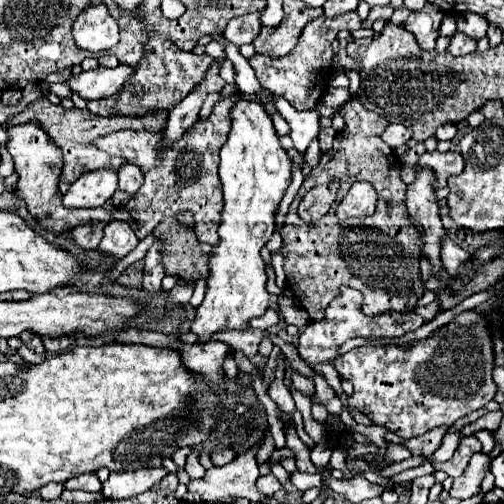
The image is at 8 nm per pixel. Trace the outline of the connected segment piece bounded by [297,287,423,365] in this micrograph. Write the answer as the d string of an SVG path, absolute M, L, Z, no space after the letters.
M341 287L341 297L337 297L325 311L325 319L313 321L299 337L299 355L309 365L335 363L339 347L353 337L403 337L423 325L423 319L417 313L383 313L377 317L367 317L361 313L361 293L351 287Z

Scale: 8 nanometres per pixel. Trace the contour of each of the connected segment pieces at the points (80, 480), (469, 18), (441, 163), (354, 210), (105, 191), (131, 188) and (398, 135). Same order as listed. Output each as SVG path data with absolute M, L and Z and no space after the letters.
M85 473L85 475L73 477L73 479L65 481L65 483L63 483L63 487L65 487L65 489L69 489L69 491L75 491L75 489L93 491L93 493L101 491L101 483L99 483L99 479L97 479L97 475L95 475L95 473Z
M465 13L465 15L457 15L457 29L461 33L465 33L467 37L479 41L481 37L487 35L487 21L481 19L481 15L473 15L473 13Z
M447 151L447 153L423 153L419 157L421 167L431 167L435 171L435 187L445 187L447 179L451 175L459 175L463 171L463 155L459 151Z
M355 183L355 187L349 189L349 193L337 206L336 215L342 221L353 217L367 217L375 211L375 205L375 189L369 183Z
M109 169L89 171L71 183L63 195L65 207L101 207L117 191L117 173Z
M125 163L119 169L119 189L127 191L127 193L137 193L139 187L143 183L143 173L135 163Z
M389 123L383 131L383 141L389 145L389 147L399 147L403 143L407 143L411 139L411 129L405 127L405 125L397 125L397 123Z

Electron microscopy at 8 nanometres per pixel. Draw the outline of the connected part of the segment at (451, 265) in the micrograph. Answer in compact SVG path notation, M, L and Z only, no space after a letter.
M449 237L441 239L441 261L443 261L443 265L445 265L451 279L457 275L459 265L467 259L469 259L469 253L463 251L457 243L453 243Z

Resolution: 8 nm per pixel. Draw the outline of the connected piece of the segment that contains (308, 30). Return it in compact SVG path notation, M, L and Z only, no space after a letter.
M349 13L349 17L343 17L343 21L347 21L349 25L341 23L341 17L339 19L329 19L325 15L309 21L307 27L301 33L301 39L297 41L297 47L281 59L271 59L271 57L265 57L265 55L253 55L249 59L249 65L255 69L261 85L265 89L269 89L273 95L285 97L297 111L313 109L315 103L321 99L321 95L325 93L325 89L329 85L327 77L331 77L331 73L333 73L331 43L335 39L335 35L341 31L341 27L353 29L357 25L357 21L361 21L361 19L355 13Z

